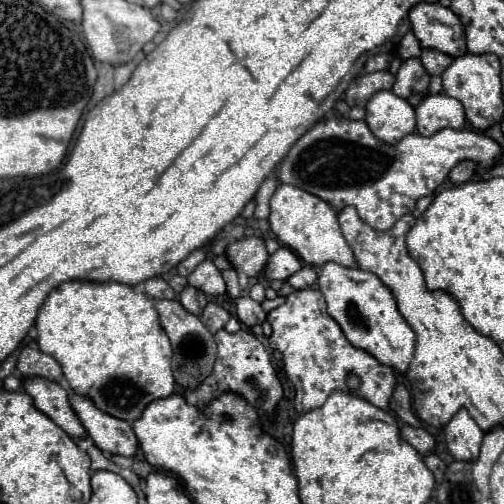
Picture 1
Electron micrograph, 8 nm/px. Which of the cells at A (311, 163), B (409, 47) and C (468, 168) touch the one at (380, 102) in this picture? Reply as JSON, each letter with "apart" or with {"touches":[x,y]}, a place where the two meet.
{"A":{"touches":[381,139]},"B":"apart","C":"apart"}

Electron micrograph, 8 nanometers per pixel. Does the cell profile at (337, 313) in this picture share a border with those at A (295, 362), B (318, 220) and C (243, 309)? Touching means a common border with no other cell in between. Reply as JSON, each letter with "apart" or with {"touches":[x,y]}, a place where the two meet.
{"A":{"touches":[346,337]},"B":{"touches":[337,263]},"C":"apart"}

